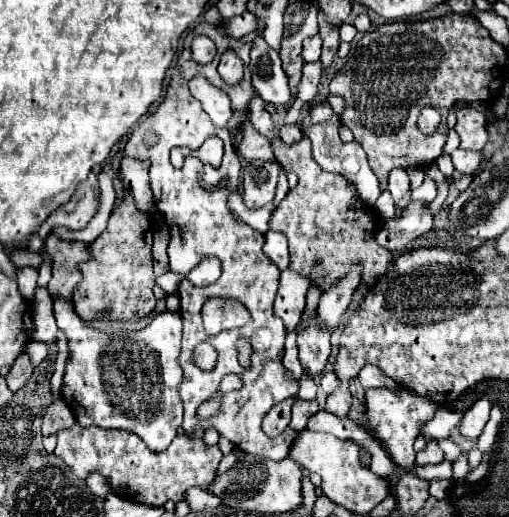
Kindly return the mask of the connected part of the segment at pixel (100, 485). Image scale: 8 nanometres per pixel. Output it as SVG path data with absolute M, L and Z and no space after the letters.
M91 472L87 478L85 478L85 484L87 488L95 494L95 496L101 496L105 498L109 492L111 492L111 486L109 486L109 480L97 472Z

